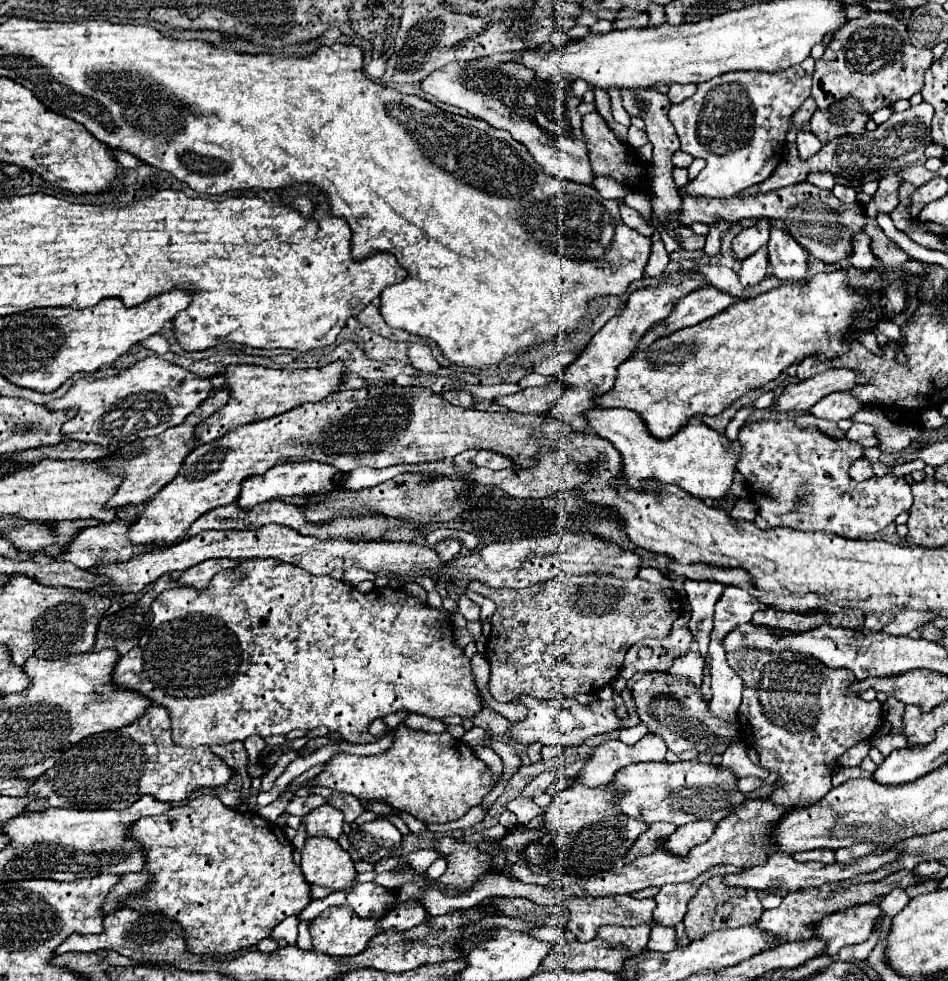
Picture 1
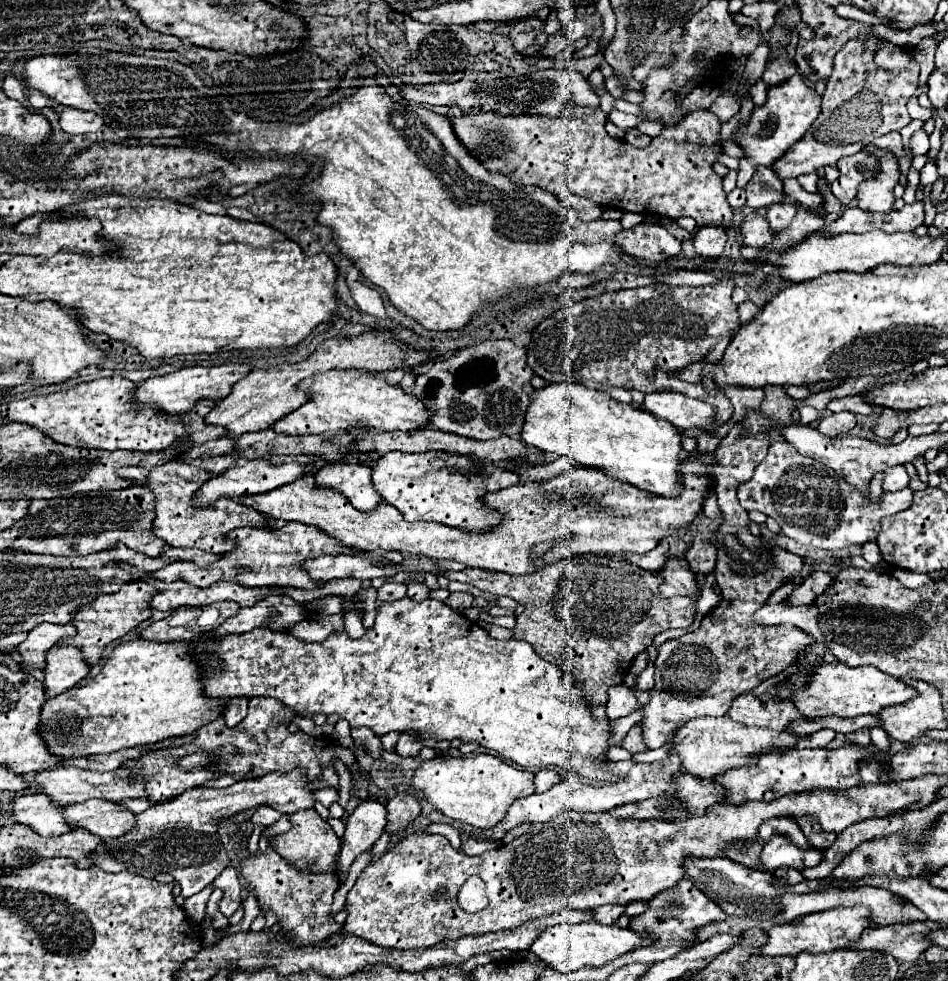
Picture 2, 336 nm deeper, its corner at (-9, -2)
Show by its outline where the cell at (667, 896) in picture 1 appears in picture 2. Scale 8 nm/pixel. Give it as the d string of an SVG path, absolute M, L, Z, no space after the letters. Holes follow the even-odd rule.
M772 836L772 840L768 840L762 846L758 862L762 870L774 872L778 868L796 868L796 870L812 868L820 862L820 858L822 854L816 848L802 850L794 846L786 836Z

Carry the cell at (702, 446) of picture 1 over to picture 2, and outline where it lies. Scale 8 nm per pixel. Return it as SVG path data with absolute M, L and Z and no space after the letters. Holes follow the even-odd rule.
M556 382L556 384L548 384L542 390L536 390L532 394L532 404L524 420L522 440L530 446L540 448L542 452L572 456L582 466L598 468L612 478L630 482L656 496L674 498L682 492L682 476L676 472L676 466L682 462L682 456L680 456L682 454L682 430L678 430L668 420L658 420L650 416L648 412L640 412L636 406L612 400L608 394L600 390L584 388L582 384Z

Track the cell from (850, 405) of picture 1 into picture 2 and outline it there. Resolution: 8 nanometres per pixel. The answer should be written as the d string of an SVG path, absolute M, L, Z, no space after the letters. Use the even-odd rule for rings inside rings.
M830 412L820 418L818 430L826 436L844 436L856 426L856 416L852 412Z

